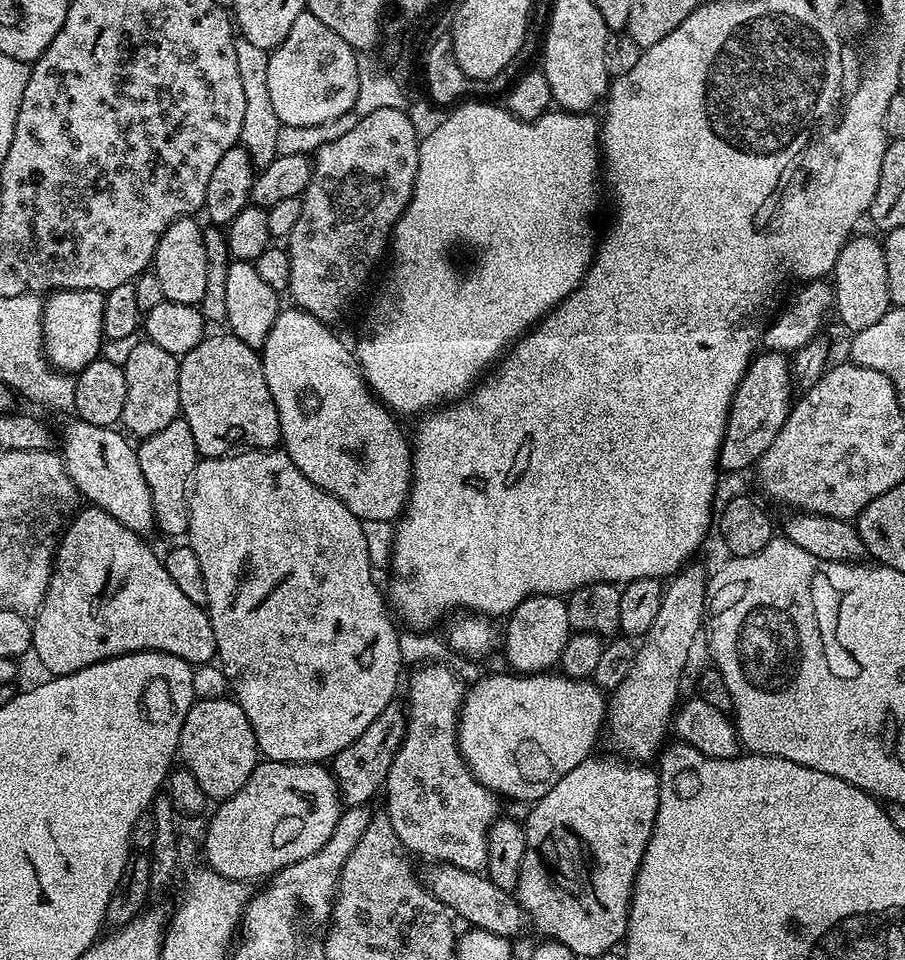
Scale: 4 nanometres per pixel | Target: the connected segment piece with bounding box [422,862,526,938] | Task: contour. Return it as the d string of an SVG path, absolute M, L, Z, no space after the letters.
M433 863L432 868L425 876L422 876L423 883L429 892L442 902L449 912L468 919L471 927L481 928L505 938L512 938L523 930L526 925L526 913L520 907L515 895L512 892L503 892L494 882L488 879L487 875L480 872L462 870L453 864Z

